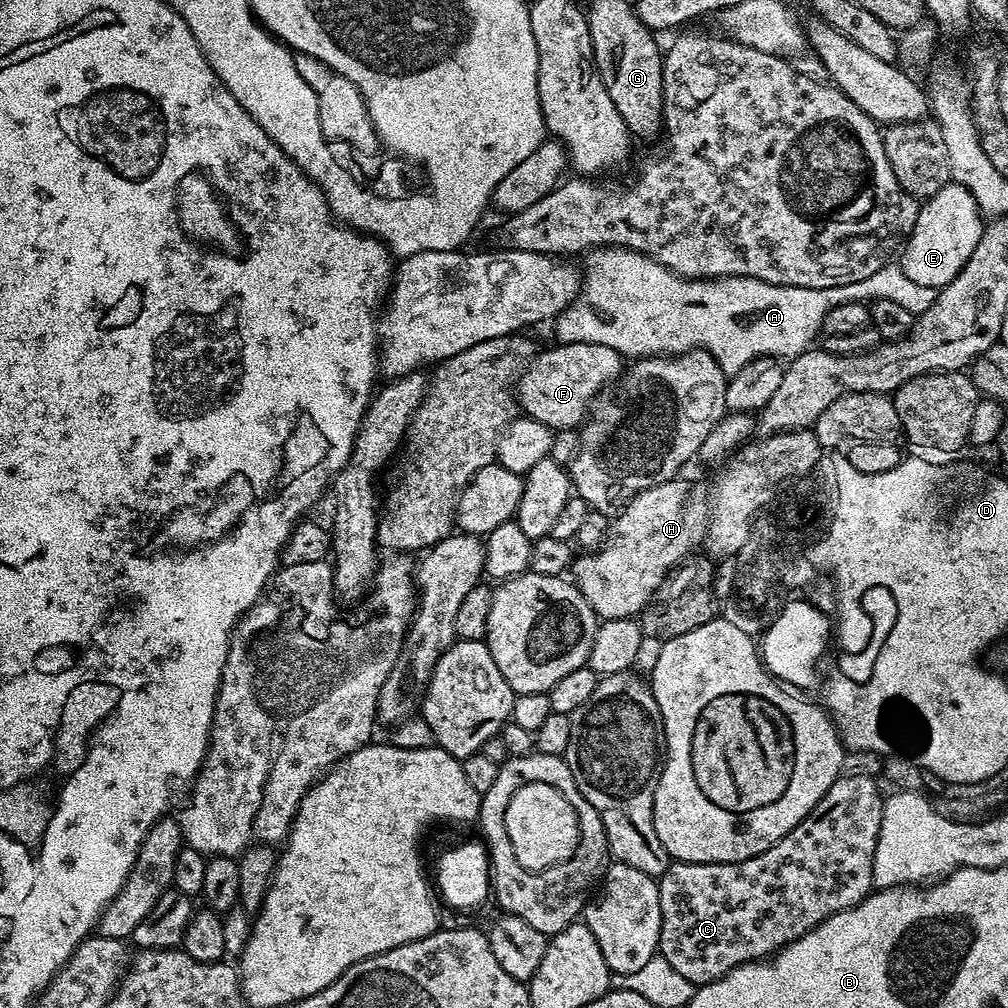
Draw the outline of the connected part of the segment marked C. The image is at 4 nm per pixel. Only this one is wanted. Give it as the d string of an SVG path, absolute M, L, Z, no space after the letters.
M844 774L826 790L814 810L770 850L742 862L672 862L658 878L661 898L659 955L695 986L709 984L743 964L776 955L827 916L853 908L873 891L874 850L882 826L885 797L868 776Z

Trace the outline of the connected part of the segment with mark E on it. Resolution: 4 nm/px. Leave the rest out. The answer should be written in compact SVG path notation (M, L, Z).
M949 182L920 204L914 230L904 241L899 253L901 256L898 256L900 268L906 278L911 278L922 286L937 290L945 288L962 270L962 266L966 266L970 254L974 254L974 246L978 246L981 231L982 213L970 190L966 190L966 186L961 184Z

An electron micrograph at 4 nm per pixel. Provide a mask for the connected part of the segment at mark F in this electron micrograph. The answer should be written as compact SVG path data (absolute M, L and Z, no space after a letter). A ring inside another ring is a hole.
M562 344L537 351L518 376L518 404L523 415L542 422L553 430L579 429L596 395L605 391L622 371L622 357L610 346L597 344Z

